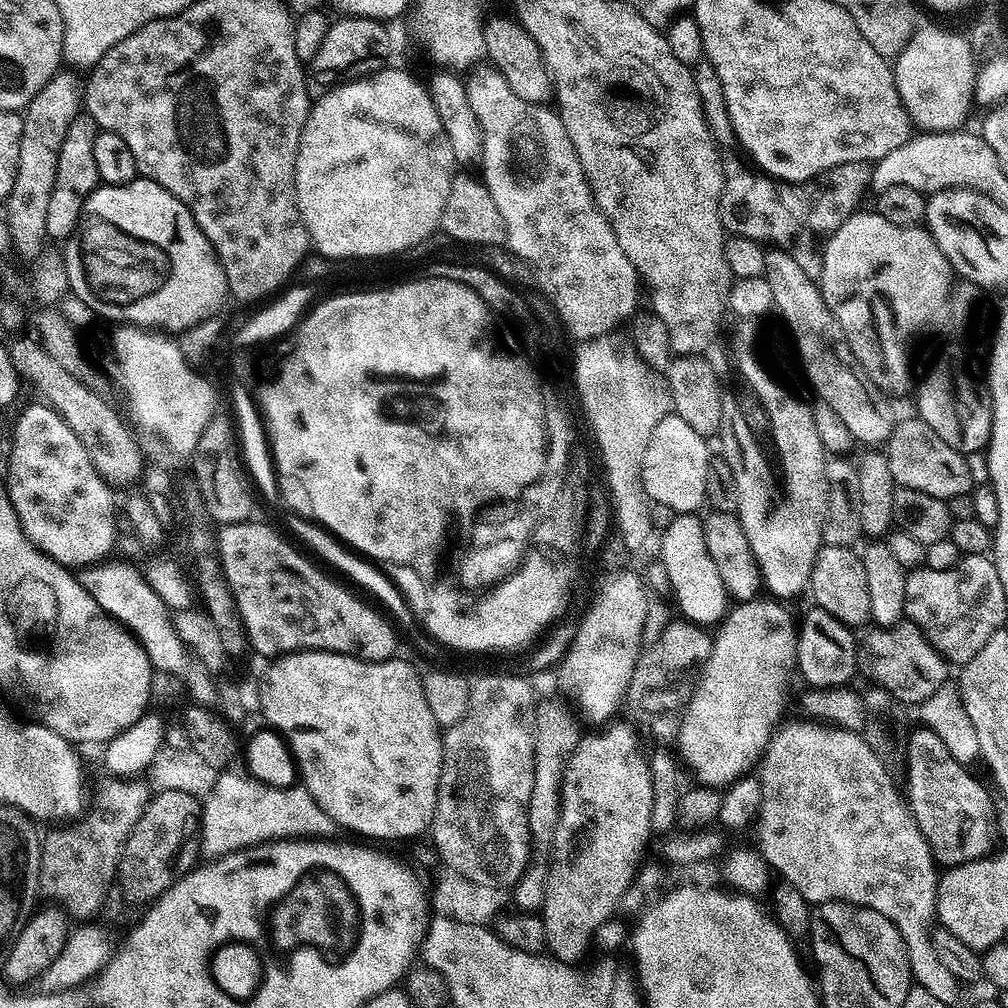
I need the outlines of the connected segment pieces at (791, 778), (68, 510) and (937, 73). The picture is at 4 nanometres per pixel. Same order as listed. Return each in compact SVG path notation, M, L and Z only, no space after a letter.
M808 718L803 719L796 720L793 724L786 725L787 723L785 723L773 735L772 741L765 748L758 765L758 779L762 786L762 802L754 821L754 829L756 828L756 841L754 841L754 844L759 851L760 857L768 863L769 869L775 875L776 872L780 875L779 879L783 883L794 886L794 890L798 890L798 894L802 894L802 898L807 900L809 905L815 906L825 904L831 900L841 900L844 904L857 904L882 914L882 918L889 920L900 932L902 942L906 946L908 965L912 971L915 987L926 990L932 997L938 998L938 1002L946 1002L950 1006L955 1005L955 1000L960 996L961 981L956 980L954 974L950 974L950 970L946 970L946 966L942 966L942 962L936 960L929 925L926 926L920 921L920 912L932 914L936 910L938 865L936 859L932 857L932 851L922 834L922 830L916 824L916 819L912 817L908 806L902 801L901 793L899 796L896 786L892 782L893 773L885 768L883 762L879 761L876 755L870 752L870 747L867 746L860 734L850 733L845 728L833 728L823 722L813 722Z
M47 402L39 403L26 405L20 417L17 418L16 425L12 428L12 449L8 452L8 481L6 481L8 497L14 506L14 514L18 514L18 522L22 526L24 533L30 538L30 542L39 552L45 552L51 560L58 562L63 568L69 570L90 568L93 565L107 561L113 555L111 552L116 548L116 510L118 514L118 500L116 504L115 494L117 495L117 493L114 491L113 485L109 484L104 479L104 475L96 469L90 454L86 452L86 446L82 446L78 434L74 434L74 430L69 426L67 420L64 420L60 413L55 412L51 404Z
M917 27L912 33L910 42L906 42L906 46L901 50L900 55L895 57L894 71L896 74L896 89L898 94L902 98L902 102L906 106L908 111L908 117L912 119L913 125L917 129L925 132L954 132L961 127L960 124L968 116L968 110L974 106L974 93L976 91L976 73L978 71L977 63L974 61L974 55L972 53L972 46L969 43L969 37L962 34L959 36L956 32L951 32L948 28L920 28Z

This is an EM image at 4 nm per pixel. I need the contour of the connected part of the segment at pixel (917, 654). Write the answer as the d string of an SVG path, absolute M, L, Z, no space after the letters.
M901 622L891 628L872 631L876 632L859 641L858 668L872 679L875 687L884 688L893 701L919 706L935 691L945 687L949 665L915 626Z

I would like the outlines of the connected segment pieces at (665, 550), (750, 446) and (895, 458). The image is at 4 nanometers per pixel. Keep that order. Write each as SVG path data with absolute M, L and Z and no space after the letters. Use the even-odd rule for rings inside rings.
M678 514L664 532L659 533L660 560L664 563L664 572L668 575L668 584L672 587L672 596L676 599L676 608L683 619L692 626L716 626L723 621L730 608L730 597L718 578L718 566L710 558L706 546L704 521L696 514Z
M785 387L776 396L782 401L772 411L772 432L752 434L750 438L742 438L742 434L734 437L735 447L740 449L739 471L736 473L738 506L735 515L740 518L746 542L750 542L750 550L760 571L763 591L772 598L779 597L779 592L796 596L803 588L805 591L809 587L812 567L822 547L822 526L828 509L829 483L823 473L826 453L818 442L818 430L814 430L812 409L798 397L790 397L789 394L789 389ZM803 460L808 460L808 468L812 471L809 476L804 476Z
M919 418L912 420L897 419L892 426L892 433L886 445L886 455L893 485L922 490L939 500L949 500L963 496L973 487L972 472L968 469L965 453L954 450L926 426Z

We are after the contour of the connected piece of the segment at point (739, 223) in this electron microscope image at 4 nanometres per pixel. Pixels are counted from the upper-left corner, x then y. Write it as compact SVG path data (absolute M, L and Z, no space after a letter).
M707 62L695 65L694 75L708 129L712 131L712 137L720 149L724 171L720 221L725 233L745 236L781 252L788 252L790 258L794 258L794 262L798 262L798 266L802 266L808 276L819 278L828 239L835 234L838 226L842 226L842 222L849 220L861 207L860 199L864 191L869 191L872 183L872 168L867 163L846 162L815 176L813 180L803 180L800 184L786 184L753 170L731 152L731 148L737 147L736 135L726 110L720 79L716 77L712 65Z

